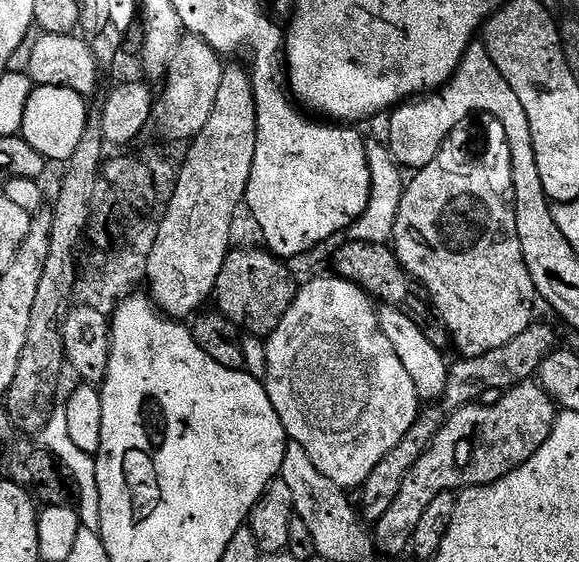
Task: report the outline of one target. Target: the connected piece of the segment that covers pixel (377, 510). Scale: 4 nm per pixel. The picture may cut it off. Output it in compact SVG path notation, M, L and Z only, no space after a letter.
M532 321L529 329L525 329L525 333L520 333L513 341L509 341L509 345L489 349L489 353L481 353L472 359L456 358L456 363L452 362L448 366L447 387L441 396L441 404L443 403L445 410L435 407L439 405L424 406L409 433L405 433L405 437L401 437L401 441L397 441L397 445L389 449L385 457L381 457L381 461L373 468L373 473L369 473L363 486L358 488L357 510L368 524L378 523L379 518L389 510L389 505L393 505L393 500L401 489L401 481L405 481L409 469L413 469L413 465L417 465L425 449L429 449L433 437L437 437L437 433L446 423L448 413L456 411L458 407L482 400L489 393L489 389L497 389L502 393L510 391L518 383L526 383L536 378L539 366L545 361L545 357L549 357L557 347L554 329L539 322Z

